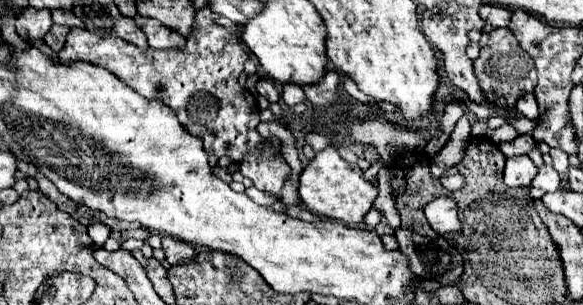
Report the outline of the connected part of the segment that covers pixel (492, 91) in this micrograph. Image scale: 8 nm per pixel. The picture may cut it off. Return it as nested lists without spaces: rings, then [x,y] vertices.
[[[491,29],[489,41],[485,47],[481,47],[479,57],[473,61],[475,75],[479,77],[479,85],[485,93],[485,97],[497,105],[513,107],[523,93],[531,93],[537,85],[537,71],[531,57],[519,47],[513,33],[509,29]]]

